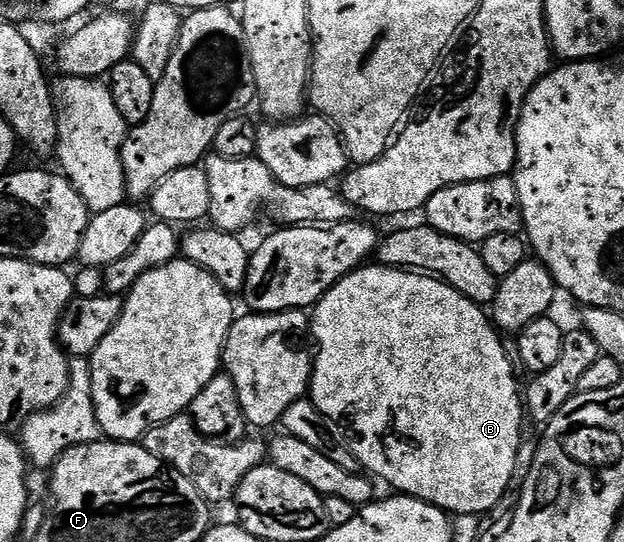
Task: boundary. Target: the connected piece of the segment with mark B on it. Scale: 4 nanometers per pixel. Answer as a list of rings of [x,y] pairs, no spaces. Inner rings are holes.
[[[361,265],[357,267],[356,270],[351,271],[346,277],[342,277],[338,280],[336,284],[320,298],[320,302],[316,304],[314,310],[311,312],[310,335],[314,340],[315,346],[318,348],[314,355],[314,366],[312,369],[312,386],[310,388],[311,401],[315,407],[324,414],[325,420],[327,420],[333,428],[336,426],[337,429],[340,430],[340,435],[338,435],[339,442],[348,447],[350,453],[354,453],[354,457],[359,461],[361,468],[363,468],[369,476],[375,477],[377,480],[379,480],[378,478],[385,479],[385,481],[392,486],[391,490],[393,492],[401,495],[413,495],[415,499],[421,499],[430,505],[440,507],[453,516],[476,515],[484,517],[487,511],[494,510],[495,507],[503,501],[504,494],[507,493],[508,486],[511,485],[512,478],[516,475],[516,462],[520,459],[520,430],[523,429],[524,423],[526,424],[526,407],[522,402],[522,387],[516,384],[517,372],[513,368],[509,352],[504,352],[504,343],[499,339],[501,336],[498,334],[497,328],[494,326],[491,318],[486,314],[485,308],[479,303],[470,302],[465,295],[455,291],[455,289],[453,289],[449,283],[444,282],[443,279],[437,279],[434,275],[406,271],[399,267],[386,267],[383,265],[372,266],[373,265]]]

